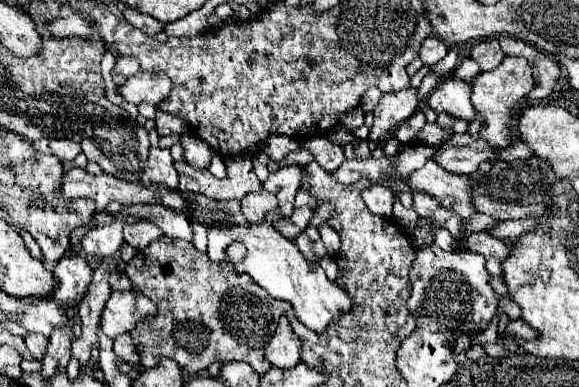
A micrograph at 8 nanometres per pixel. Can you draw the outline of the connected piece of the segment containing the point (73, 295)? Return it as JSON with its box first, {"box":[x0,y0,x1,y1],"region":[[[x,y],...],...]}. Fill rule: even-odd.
{"box":[53,255,93,309],"region":[[[73,255],[73,257],[61,257],[53,275],[57,279],[53,299],[59,301],[63,309],[73,309],[81,303],[93,271],[81,257]]]}

